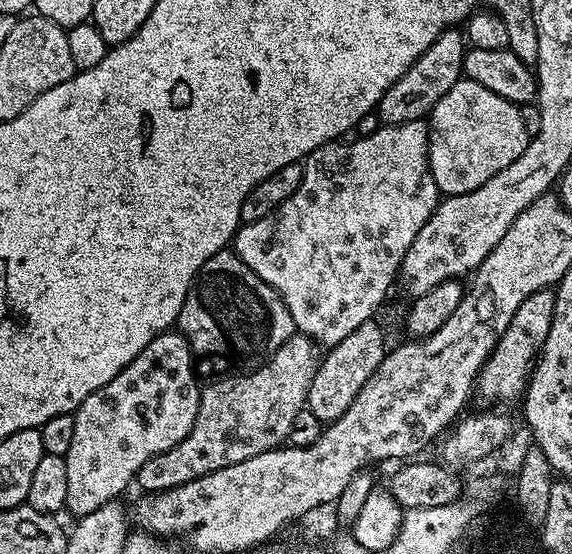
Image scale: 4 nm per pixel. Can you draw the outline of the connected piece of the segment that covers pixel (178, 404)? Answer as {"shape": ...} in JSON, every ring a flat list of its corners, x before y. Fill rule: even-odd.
{"shape":[[158,334,136,360,78,405,73,413,76,432,72,448,64,455,68,464,66,510,74,513,75,519,115,501,118,486,128,489,152,456,168,452,192,432,200,393,200,382,194,379,194,361,183,334]]}

